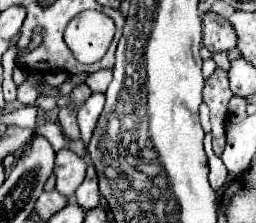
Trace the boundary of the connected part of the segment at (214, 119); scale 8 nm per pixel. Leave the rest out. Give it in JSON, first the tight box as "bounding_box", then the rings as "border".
{"bounding_box":[203,68,233,156],"border":[[[217,68],[205,82],[203,90],[203,102],[211,110],[211,134],[213,134],[213,150],[219,156],[225,146],[225,124],[229,118],[229,100],[233,98],[233,92],[229,90],[227,72]]]}

